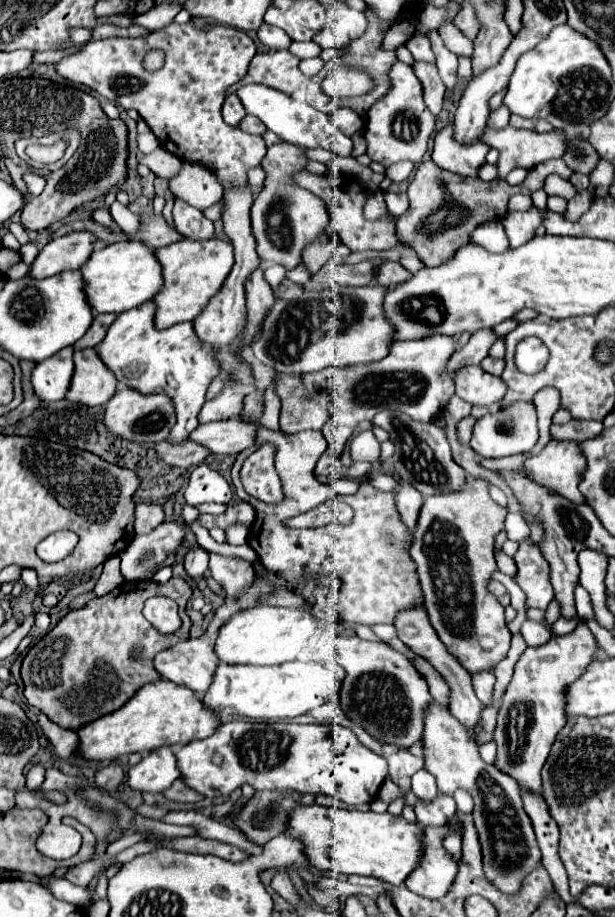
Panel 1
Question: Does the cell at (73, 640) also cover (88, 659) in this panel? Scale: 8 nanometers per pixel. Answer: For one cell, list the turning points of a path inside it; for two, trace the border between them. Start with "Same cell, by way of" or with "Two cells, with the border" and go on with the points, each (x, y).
Same cell, by way of (83, 648)

